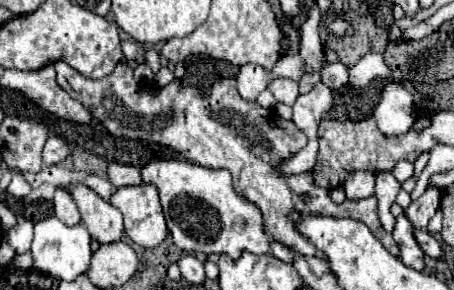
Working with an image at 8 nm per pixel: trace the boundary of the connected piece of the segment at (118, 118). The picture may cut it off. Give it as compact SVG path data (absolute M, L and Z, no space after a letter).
M58 60L54 68L58 74L58 84L72 98L82 102L112 136L158 142L180 152L186 160L194 164L208 168L226 168L232 174L236 192L260 208L264 216L264 230L268 232L268 236L292 248L294 252L326 260L320 250L316 250L306 238L300 236L294 222L288 220L288 214L292 210L300 210L304 214L356 218L372 230L372 234L384 244L390 254L400 254L392 234L388 234L378 220L378 204L374 196L334 204L330 192L326 188L318 188L312 182L312 174L306 172L288 178L278 176L274 166L300 152L306 146L306 136L304 132L300 132L300 128L296 128L292 120L284 120L278 114L268 116L268 110L262 108L258 102L244 100L236 90L235 78L218 78L208 94L202 94L196 86L184 86L180 80L172 80L168 86L152 94L146 90L138 90L134 70L126 62L116 64L112 74L100 80L82 76L62 60Z

